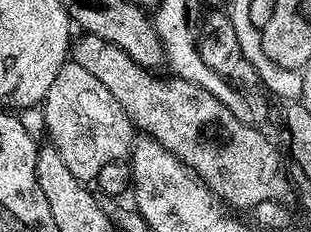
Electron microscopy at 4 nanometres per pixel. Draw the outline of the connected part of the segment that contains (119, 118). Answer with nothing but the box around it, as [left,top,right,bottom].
[42,61,138,184]

